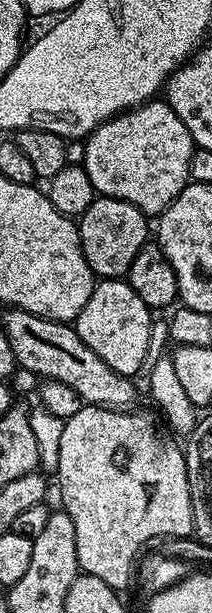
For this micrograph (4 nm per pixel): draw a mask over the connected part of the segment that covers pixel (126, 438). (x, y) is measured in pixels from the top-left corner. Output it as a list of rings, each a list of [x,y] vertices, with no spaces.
[[[85,404],[73,417],[66,419],[63,426],[63,438],[59,442],[59,462],[55,479],[61,487],[60,507],[75,522],[75,550],[77,551],[77,567],[84,575],[94,576],[107,586],[118,590],[124,590],[129,584],[129,579],[134,579],[135,565],[138,563],[137,555],[141,552],[141,547],[148,540],[157,540],[160,536],[190,536],[193,531],[193,507],[191,506],[191,490],[189,489],[189,479],[187,478],[187,466],[185,465],[185,453],[180,447],[168,444],[163,437],[157,433],[157,428],[153,425],[153,420],[145,412],[133,412],[137,410],[118,410],[116,408],[102,408],[96,404]]]

